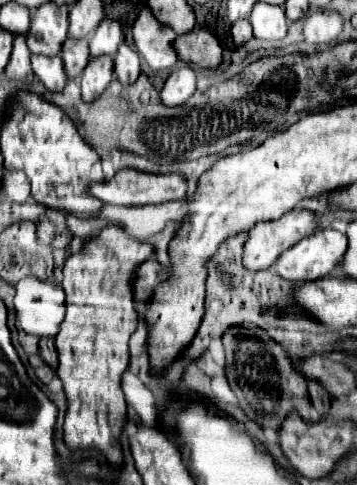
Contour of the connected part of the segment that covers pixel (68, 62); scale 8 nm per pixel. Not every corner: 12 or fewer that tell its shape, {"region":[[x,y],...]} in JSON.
{"region":[[65,39],[61,51],[67,81],[89,63],[85,39]]}

